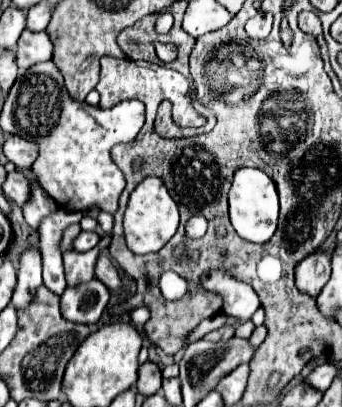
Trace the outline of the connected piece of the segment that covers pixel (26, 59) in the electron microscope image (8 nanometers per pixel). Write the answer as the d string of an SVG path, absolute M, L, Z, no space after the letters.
M25 29L17 43L17 63L21 69L29 69L39 61L49 61L53 57L53 47L47 31L29 31Z

